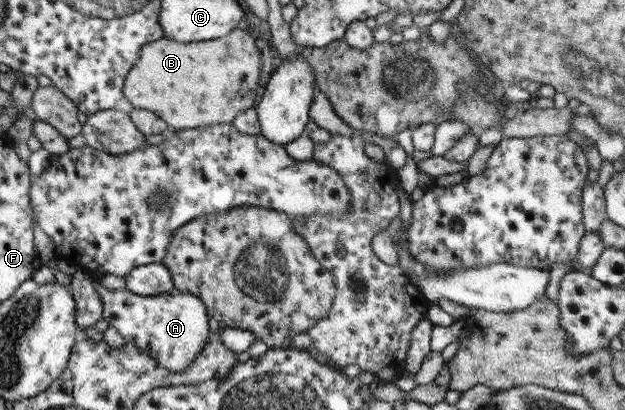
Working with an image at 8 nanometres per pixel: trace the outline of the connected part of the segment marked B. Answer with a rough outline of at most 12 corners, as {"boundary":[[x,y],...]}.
{"boundary":[[246,30],[140,47],[121,92],[168,128],[254,107]]}

